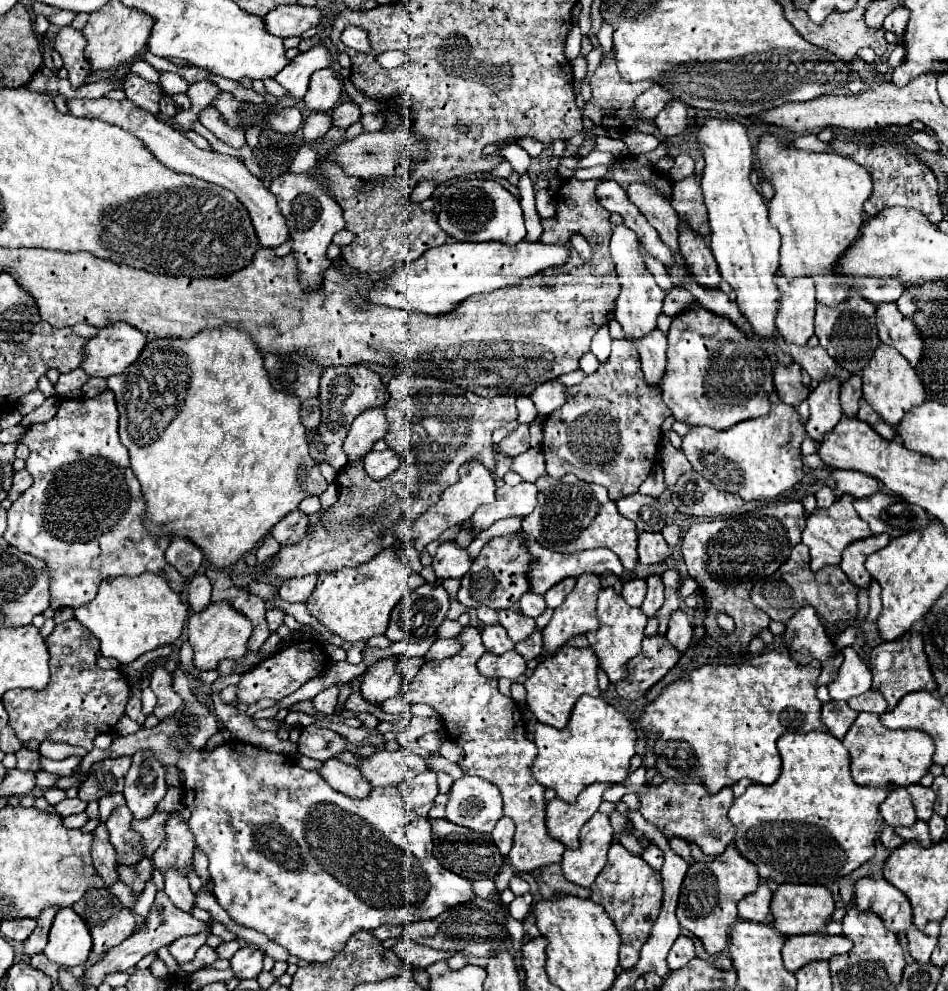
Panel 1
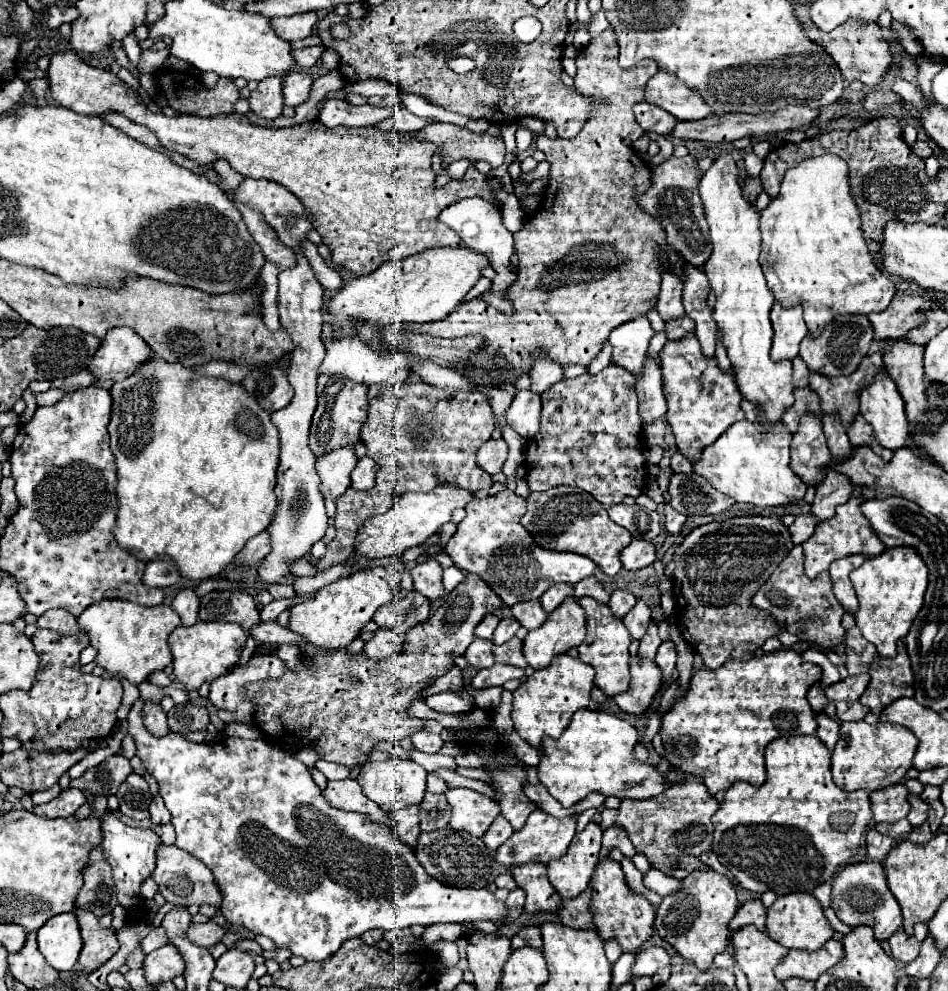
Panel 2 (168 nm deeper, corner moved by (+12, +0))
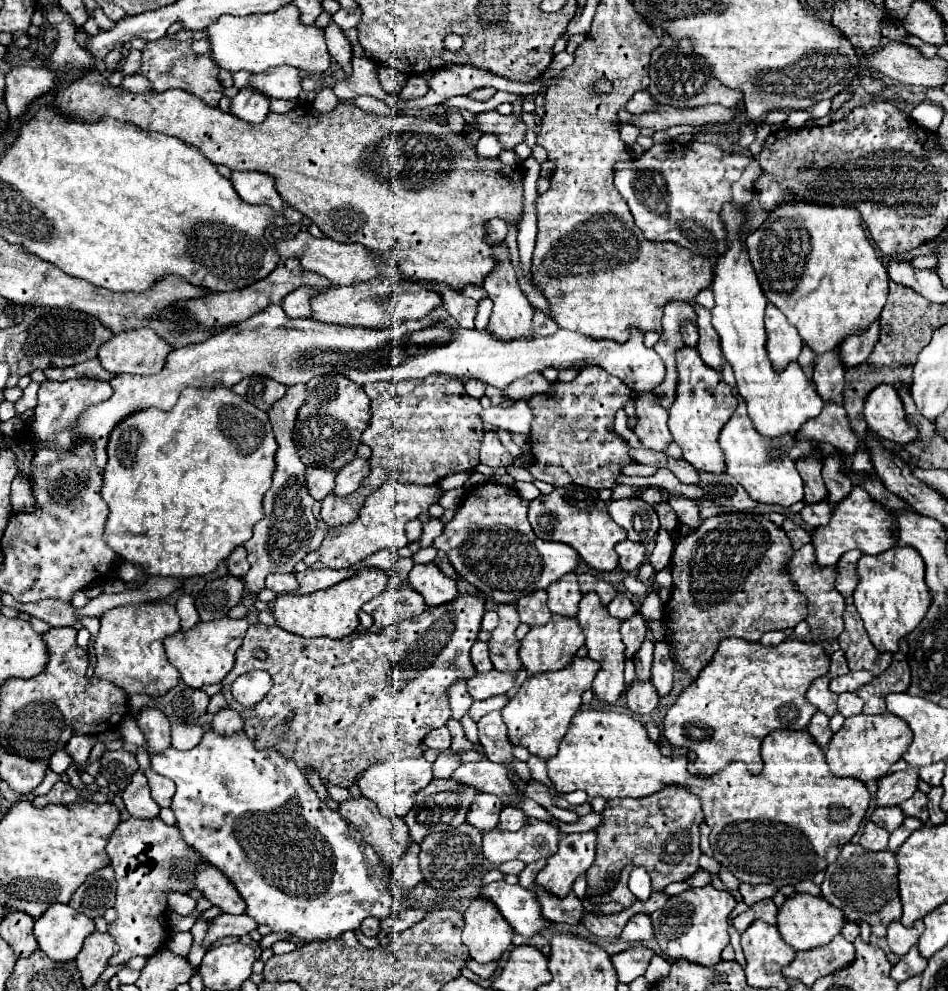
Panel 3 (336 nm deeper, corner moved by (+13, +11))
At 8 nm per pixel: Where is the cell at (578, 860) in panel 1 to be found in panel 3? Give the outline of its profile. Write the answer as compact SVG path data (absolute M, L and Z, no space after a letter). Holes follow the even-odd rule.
M595 830L565 834L559 840L559 850L547 860L547 866L537 874L535 884L563 898L571 892L575 878L591 868L593 860Z

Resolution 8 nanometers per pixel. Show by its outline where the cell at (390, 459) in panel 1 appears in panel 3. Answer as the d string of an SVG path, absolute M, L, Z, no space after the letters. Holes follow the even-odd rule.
M355 456L347 466L343 466L343 470L337 472L337 486L333 490L333 494L337 496L347 496L353 494L361 482L369 476L371 468L369 468L369 460Z

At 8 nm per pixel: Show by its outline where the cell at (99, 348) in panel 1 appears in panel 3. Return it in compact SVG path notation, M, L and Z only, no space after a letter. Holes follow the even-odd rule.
M151 328L139 330L123 330L109 338L103 346L99 346L99 362L107 372L119 374L141 374L151 376L157 374L171 346L155 334Z

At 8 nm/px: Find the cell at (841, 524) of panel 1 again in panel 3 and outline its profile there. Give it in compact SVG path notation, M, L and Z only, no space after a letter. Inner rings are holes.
M855 486L847 498L833 506L829 524L813 530L811 534L811 544L815 546L815 558L819 566L835 566L837 560L853 548L859 548L863 554L881 554L895 546L895 542L895 518L859 486Z

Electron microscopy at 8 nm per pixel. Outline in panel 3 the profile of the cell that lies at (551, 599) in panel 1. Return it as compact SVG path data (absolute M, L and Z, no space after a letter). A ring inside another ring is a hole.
M565 574L563 578L559 578L557 582L553 582L547 588L547 606L553 614L563 614L563 616L575 616L577 614L577 606L581 600L581 590L577 584L577 576Z

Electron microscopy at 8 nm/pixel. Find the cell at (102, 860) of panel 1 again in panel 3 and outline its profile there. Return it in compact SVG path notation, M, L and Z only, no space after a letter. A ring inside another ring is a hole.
M105 866L87 876L87 880L71 896L69 904L89 918L103 916L103 912L115 904L115 888L117 882L113 868Z

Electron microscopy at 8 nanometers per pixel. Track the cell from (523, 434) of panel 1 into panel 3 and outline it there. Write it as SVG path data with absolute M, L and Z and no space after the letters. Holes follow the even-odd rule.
M487 430L483 434L479 458L481 458L481 464L487 464L487 466L509 466L509 464L513 464L513 456L501 444L497 432L493 432L493 430Z

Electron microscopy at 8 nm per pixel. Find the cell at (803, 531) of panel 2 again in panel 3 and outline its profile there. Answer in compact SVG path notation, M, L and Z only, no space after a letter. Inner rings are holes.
M785 520L783 530L785 530L785 534L787 534L787 538L791 540L791 544L793 544L793 548L795 548L795 550L797 550L797 548L801 548L803 544L807 544L807 542L811 540L809 532L807 532L805 528L801 528L799 524L795 524L793 520Z

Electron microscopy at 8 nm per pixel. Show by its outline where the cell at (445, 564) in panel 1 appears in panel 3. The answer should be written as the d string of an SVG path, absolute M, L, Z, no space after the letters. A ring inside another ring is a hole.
M435 562L415 564L409 572L409 584L425 598L427 606L451 602L459 594L455 580L445 576Z

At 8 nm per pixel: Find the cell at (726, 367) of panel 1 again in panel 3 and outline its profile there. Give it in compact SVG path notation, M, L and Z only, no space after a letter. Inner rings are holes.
M683 346L683 350L675 352L677 358L677 394L675 402L669 410L669 430L673 440L683 450L683 458L691 462L697 470L707 472L723 472L725 460L723 452L719 448L719 432L723 424L731 418L731 414L737 410L737 398L733 388L723 380L719 370L711 370L705 366L705 362L699 358L697 348Z

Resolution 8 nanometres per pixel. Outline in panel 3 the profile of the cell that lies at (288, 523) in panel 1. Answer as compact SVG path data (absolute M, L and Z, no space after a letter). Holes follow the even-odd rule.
M237 546L231 556L227 558L227 570L233 574L233 576L245 576L247 570L249 570L249 562L245 560L247 552L245 552L245 546Z

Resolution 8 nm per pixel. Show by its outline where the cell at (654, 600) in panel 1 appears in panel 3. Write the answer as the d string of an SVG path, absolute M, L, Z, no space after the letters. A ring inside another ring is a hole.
M635 612L635 616L627 618L627 622L621 624L621 636L625 642L625 656L633 658L633 654L639 650L641 642L647 636L647 620L641 616L641 612Z

